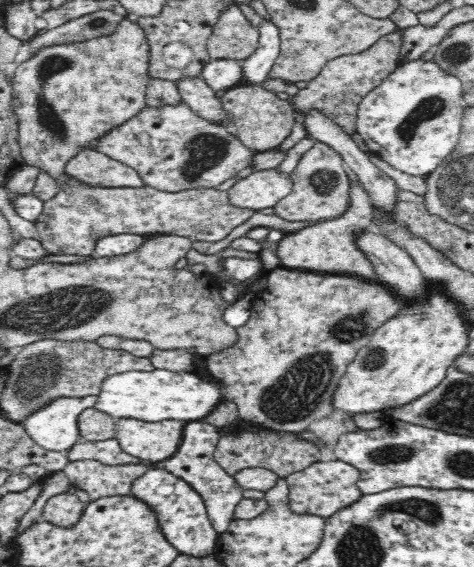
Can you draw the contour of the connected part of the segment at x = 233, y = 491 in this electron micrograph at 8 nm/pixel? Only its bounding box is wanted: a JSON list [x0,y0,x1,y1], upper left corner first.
[158,421,243,537]

